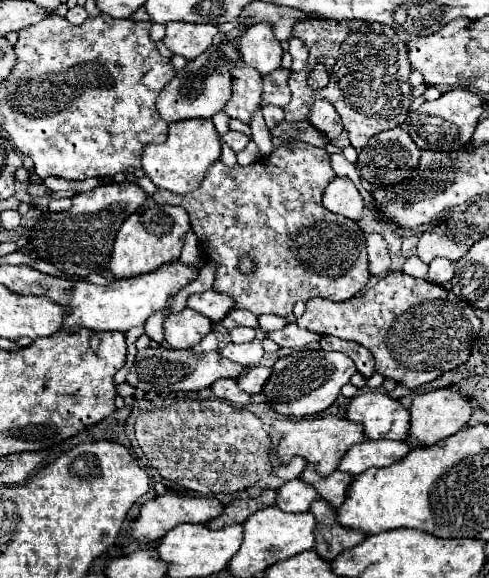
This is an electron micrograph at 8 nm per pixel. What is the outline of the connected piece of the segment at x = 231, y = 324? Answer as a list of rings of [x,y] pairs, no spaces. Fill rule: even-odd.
[[[235,309],[235,311],[229,311],[221,321],[217,321],[219,325],[223,325],[225,329],[235,329],[239,325],[245,325],[245,327],[251,327],[251,329],[259,329],[257,325],[257,317],[249,311],[241,311],[241,309]]]

